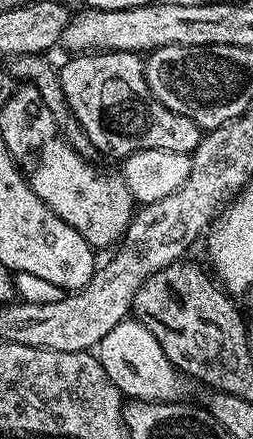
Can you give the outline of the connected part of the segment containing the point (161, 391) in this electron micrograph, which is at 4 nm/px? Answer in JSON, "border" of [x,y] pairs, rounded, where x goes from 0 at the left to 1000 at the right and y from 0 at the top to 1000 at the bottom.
{"border":[[[538,727],[462,736],[383,790],[383,811],[415,854],[490,907],[577,916],[719,916],[739,904],[743,861],[656,815],[605,756]]]}

